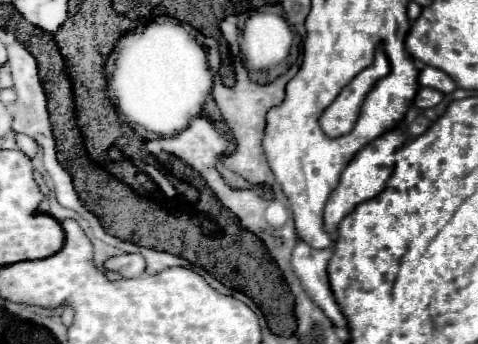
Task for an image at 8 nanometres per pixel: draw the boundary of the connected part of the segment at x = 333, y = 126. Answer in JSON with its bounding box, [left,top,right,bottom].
[320,46,390,138]

